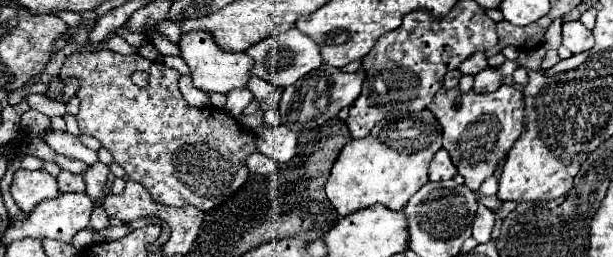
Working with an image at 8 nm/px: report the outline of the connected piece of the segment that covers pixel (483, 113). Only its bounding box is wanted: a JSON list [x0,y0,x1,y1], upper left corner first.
[427,84,523,192]

